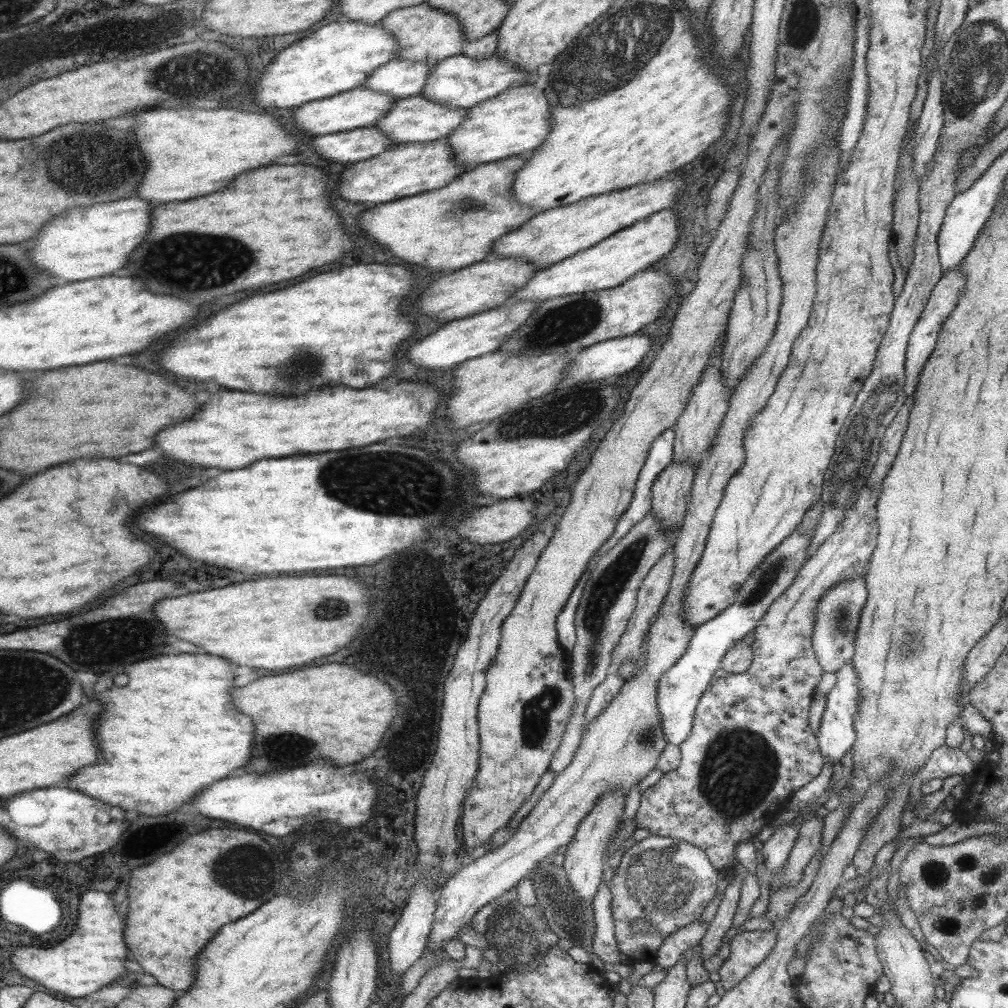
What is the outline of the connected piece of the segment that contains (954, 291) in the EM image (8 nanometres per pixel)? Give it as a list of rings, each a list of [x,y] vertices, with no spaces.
[[[962,264],[942,274],[938,281],[938,285],[934,287],[930,294],[930,299],[926,302],[926,308],[922,310],[919,316],[917,325],[911,332],[905,356],[905,398],[913,396],[913,393],[917,390],[918,378],[921,376],[930,354],[934,352],[943,322],[950,317],[951,310],[955,308],[955,304],[957,304],[959,296],[962,294],[964,276],[962,275],[963,271],[960,266],[962,266]]]

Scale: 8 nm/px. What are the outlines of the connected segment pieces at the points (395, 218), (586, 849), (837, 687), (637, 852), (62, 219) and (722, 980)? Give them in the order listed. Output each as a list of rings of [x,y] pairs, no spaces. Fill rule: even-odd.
[[[516,156],[515,158],[504,158],[501,161],[479,165],[471,170],[465,170],[455,180],[451,180],[445,186],[435,190],[427,190],[426,193],[419,193],[405,198],[398,198],[397,201],[387,202],[383,206],[369,208],[359,216],[359,226],[365,232],[367,238],[373,238],[377,244],[387,246],[395,256],[409,264],[433,268],[433,270],[457,270],[465,268],[479,260],[489,260],[492,257],[491,250],[494,242],[519,226],[527,222],[536,212],[525,205],[513,200],[511,186],[517,176],[517,172],[526,164],[526,157]]]
[[[615,790],[615,792],[607,792],[603,794],[604,796],[602,798],[599,798],[599,801],[594,805],[594,809],[591,810],[590,813],[586,815],[584,820],[581,822],[581,824],[578,825],[578,828],[574,831],[574,836],[571,838],[571,840],[566,844],[566,850],[564,853],[564,861],[562,863],[562,868],[566,875],[566,880],[569,882],[570,890],[577,896],[577,900],[579,902],[591,902],[593,900],[593,897],[595,896],[595,893],[598,893],[598,887],[599,884],[601,884],[601,872],[603,872],[603,865],[605,864],[603,862],[603,854],[605,854],[605,848],[607,848],[607,842],[609,842],[609,836],[611,836],[611,832],[615,830],[615,824],[617,824],[617,820],[621,818],[621,814],[623,814],[623,796],[619,794],[619,791],[622,790]]]
[[[847,662],[841,670],[835,672],[836,681],[831,690],[825,695],[825,706],[818,730],[818,742],[822,758],[831,763],[837,763],[851,749],[856,738],[853,728],[853,717],[859,705],[859,690],[855,670]]]
[[[651,834],[640,841],[629,842],[617,865],[615,876],[607,885],[611,893],[613,936],[618,950],[627,955],[630,962],[650,962],[653,965],[654,958],[651,956],[658,952],[659,946],[663,944],[663,938],[701,916],[703,908],[715,896],[715,882],[717,882],[717,869],[711,862],[707,862],[706,853],[691,843]],[[633,920],[647,920],[649,931],[646,934],[633,935],[629,927]]]
[[[139,198],[103,202],[89,208],[75,208],[57,216],[35,238],[31,260],[57,278],[57,286],[99,276],[109,276],[129,264],[135,246],[149,232],[151,204]]]
[[[752,930],[739,931],[729,940],[728,957],[717,970],[717,985],[729,990],[742,981],[750,970],[755,969],[765,958],[766,953],[774,948],[777,932]]]

